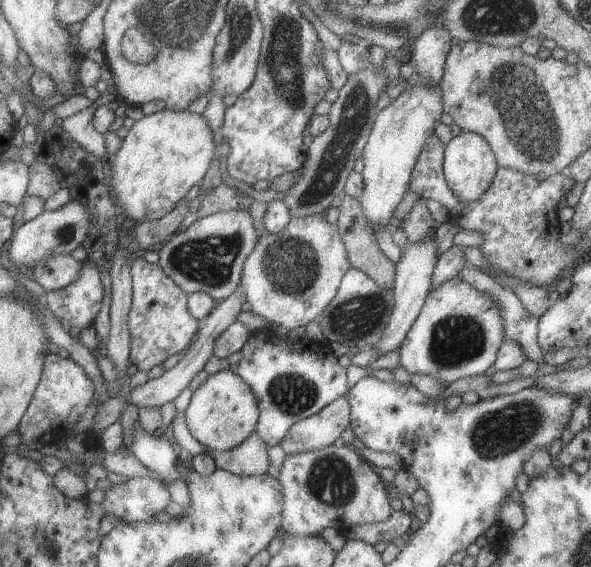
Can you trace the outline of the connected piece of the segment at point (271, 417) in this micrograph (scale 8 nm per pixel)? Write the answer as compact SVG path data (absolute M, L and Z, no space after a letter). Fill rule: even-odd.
M263 330L251 332L242 348L225 359L209 356L202 368L208 375L231 370L249 385L258 403L254 430L268 446L279 444L291 425L317 413L336 397L345 396L349 388L346 369L337 362L329 343L303 338L294 345L282 334Z

